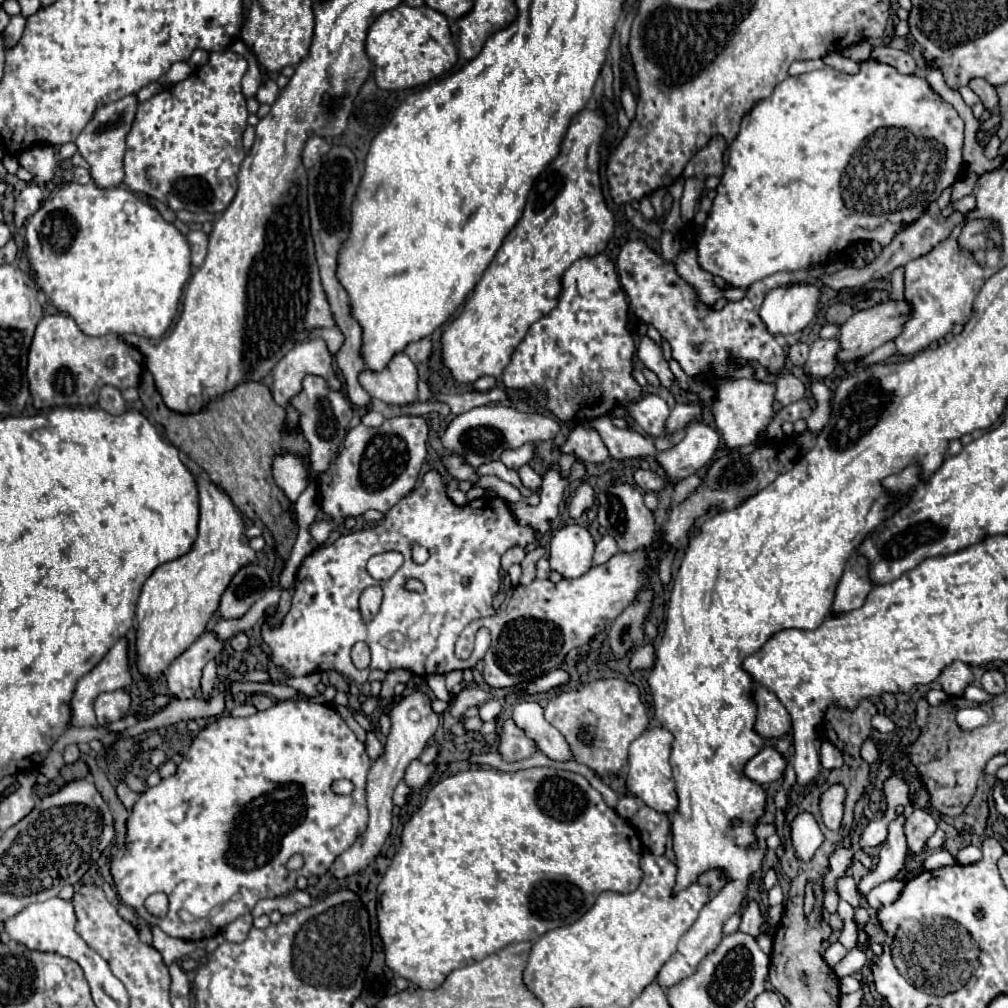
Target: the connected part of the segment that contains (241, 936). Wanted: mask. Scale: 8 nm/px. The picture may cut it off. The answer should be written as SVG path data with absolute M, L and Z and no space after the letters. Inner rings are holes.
M245 914L245 916L237 918L235 922L231 922L229 926L225 926L223 938L227 942L243 942L247 938L247 932L249 932L251 926L253 926L253 916L251 914Z

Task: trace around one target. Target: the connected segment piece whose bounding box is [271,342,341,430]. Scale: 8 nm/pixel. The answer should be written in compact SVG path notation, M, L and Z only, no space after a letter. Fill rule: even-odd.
M301 342L289 354L285 354L273 368L273 400L287 410L287 422L293 422L293 430L299 427L299 414L291 408L289 400L301 390L305 374L323 376L331 390L341 390L341 382L333 370L333 356L321 356L317 342Z

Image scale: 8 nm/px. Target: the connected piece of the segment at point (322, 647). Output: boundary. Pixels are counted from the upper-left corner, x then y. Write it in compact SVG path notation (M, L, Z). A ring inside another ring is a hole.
M431 470L425 474L423 482L407 498L403 498L399 506L391 508L385 514L383 522L379 522L375 528L339 536L331 546L321 546L303 560L295 580L295 596L293 596L291 610L279 628L271 630L267 624L263 624L263 640L273 650L273 662L277 666L283 666L289 676L307 676L311 672L337 670L345 678L363 684L367 682L369 672L375 668L383 672L407 668L417 676L429 676L433 672L447 674L451 670L471 668L471 662L459 660L455 656L455 648L451 646L455 646L457 636L463 632L463 628L469 622L495 614L491 600L501 586L501 576L499 576L501 554L505 554L515 544L525 548L527 544L533 544L533 540L535 540L535 530L531 526L519 526L501 498L479 498L459 508L447 496L439 474ZM421 486L437 486L437 490L421 490ZM411 542L419 542L429 550L429 560L425 564L415 564L411 560L411 548L409 548ZM391 550L401 552L405 564L397 570L397 574L391 580L385 582L373 580L365 568L367 560L373 554L383 554ZM409 578L419 580L425 586L425 592L421 594L421 592L405 590ZM463 578L471 578L471 584L467 588L461 584ZM367 586L383 588L381 610L371 622L363 622L363 616L359 612L359 596ZM359 640L365 640L371 648L371 664L367 670L357 670L349 656L353 644Z

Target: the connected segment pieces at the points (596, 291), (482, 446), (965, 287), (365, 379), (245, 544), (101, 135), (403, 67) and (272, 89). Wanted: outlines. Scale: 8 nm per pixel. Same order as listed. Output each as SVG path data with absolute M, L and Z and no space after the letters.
M605 254L577 260L563 276L563 292L557 308L529 328L527 336L511 356L511 362L503 372L505 388L529 390L561 422L569 422L571 428L581 420L591 420L611 412L617 404L637 400L641 396L641 386L631 376L635 344L631 332L627 330L627 310L627 298L615 274L613 262Z
M479 406L465 414L459 414L443 432L443 446L449 452L459 454L473 468L499 460L501 452L507 448L519 448L525 442L541 442L551 440L559 434L561 424L555 418L543 414L525 414L507 406Z
M961 226L955 228L949 238L937 244L929 254L905 264L905 298L911 298L913 316L905 324L903 332L895 338L897 354L901 356L913 356L925 350L931 342L949 334L953 324L965 324L971 316L971 306L977 292L995 272L995 268L981 268L967 252L961 252L957 244L959 232Z
M403 352L393 356L389 366L381 372L365 370L359 376L363 388L385 404L411 404L417 400L417 368Z
M197 474L199 488L199 536L193 548L177 560L153 570L143 584L137 602L137 666L151 680L183 654L203 632L219 606L219 598L241 566L255 560L255 550L245 536L245 524L231 498L213 482Z
M125 96L121 100L109 102L95 110L93 118L87 122L87 126L81 130L81 134L75 138L75 144L79 148L79 154L85 156L87 164L91 166L91 178L97 186L109 188L123 182L123 154L125 154L125 138L133 126L133 118L137 112L137 96Z
M399 4L397 8L383 12L367 34L367 56L375 66L375 82L383 90L405 90L427 84L457 62L457 48L451 38L449 20L429 8L419 6L411 8L407 4Z
M267 80L267 82L263 82L263 84L259 86L259 90L257 90L257 94L255 94L255 100L257 100L259 104L273 104L273 102L277 100L277 94L279 94L277 84L275 84L273 80Z

